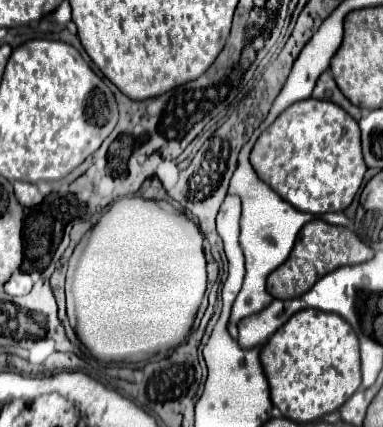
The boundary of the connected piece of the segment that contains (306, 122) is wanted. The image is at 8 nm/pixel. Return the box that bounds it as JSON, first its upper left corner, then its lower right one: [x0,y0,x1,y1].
[251,99,367,215]

